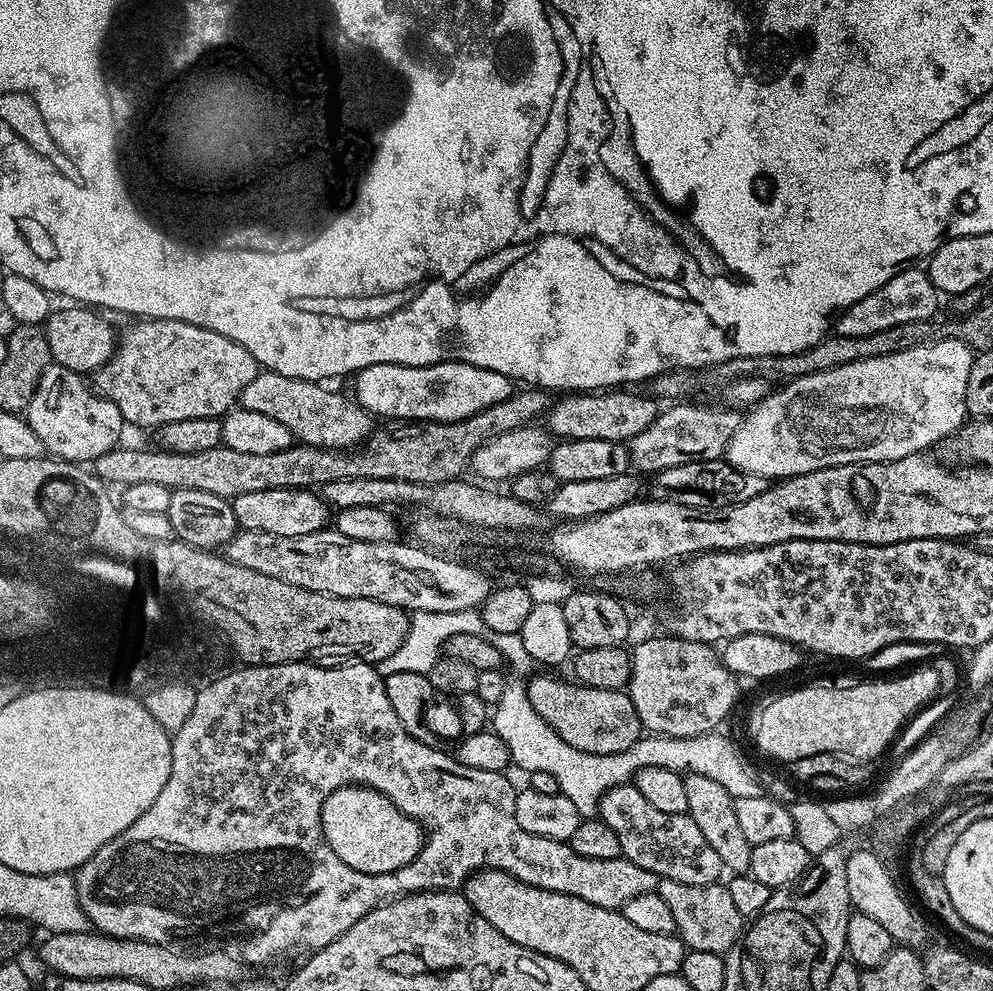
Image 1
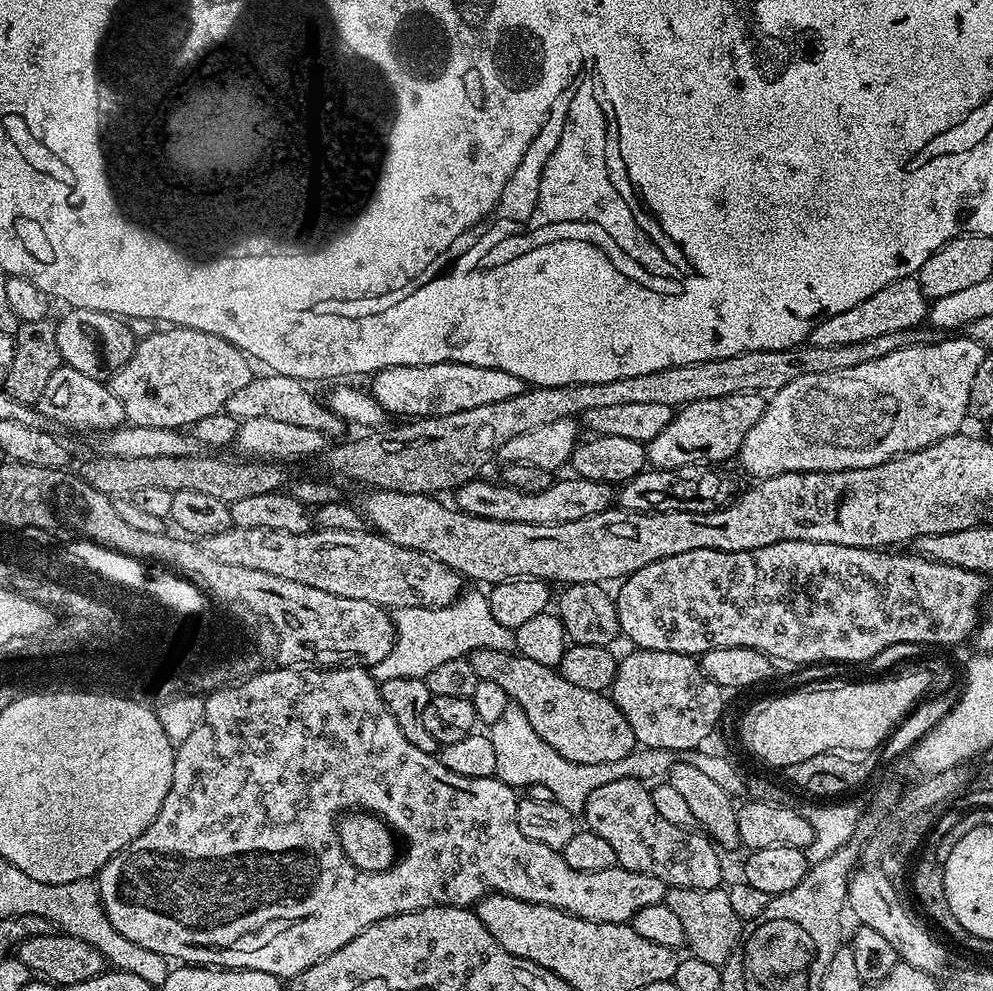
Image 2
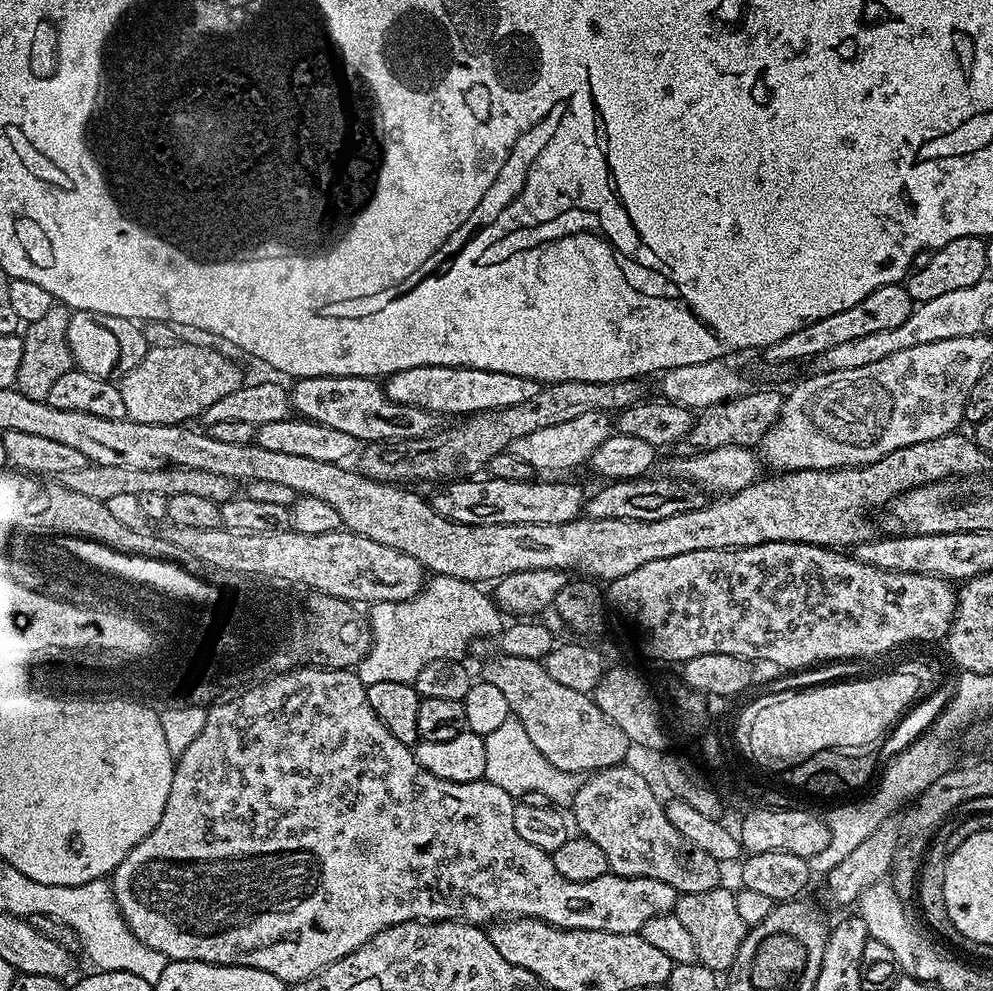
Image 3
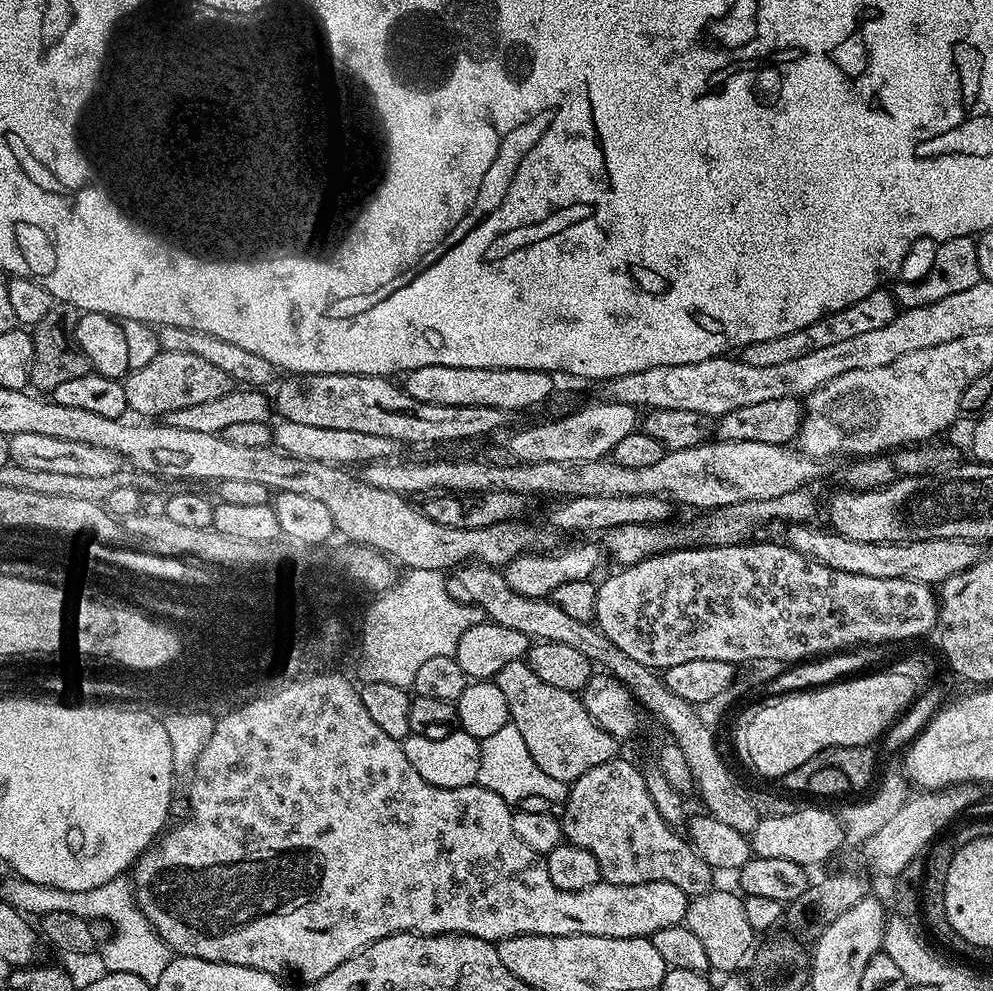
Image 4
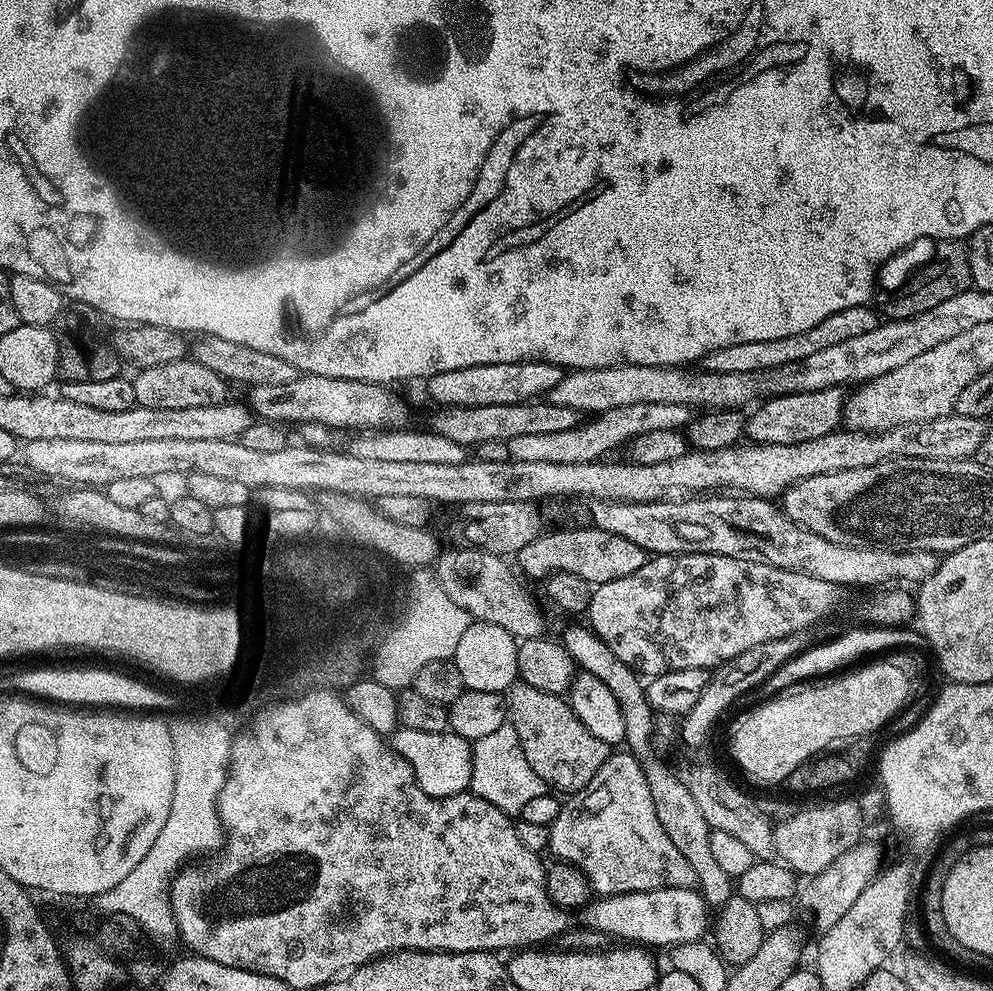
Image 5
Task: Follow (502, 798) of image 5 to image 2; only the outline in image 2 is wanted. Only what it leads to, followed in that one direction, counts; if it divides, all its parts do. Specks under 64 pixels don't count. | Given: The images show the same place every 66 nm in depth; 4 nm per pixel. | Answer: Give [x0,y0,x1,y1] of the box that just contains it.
[490,703,674,814]

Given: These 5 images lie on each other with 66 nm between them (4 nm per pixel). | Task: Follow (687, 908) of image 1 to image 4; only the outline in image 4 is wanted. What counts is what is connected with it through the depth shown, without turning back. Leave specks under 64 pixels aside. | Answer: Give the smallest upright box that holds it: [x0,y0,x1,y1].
[684,890,754,974]

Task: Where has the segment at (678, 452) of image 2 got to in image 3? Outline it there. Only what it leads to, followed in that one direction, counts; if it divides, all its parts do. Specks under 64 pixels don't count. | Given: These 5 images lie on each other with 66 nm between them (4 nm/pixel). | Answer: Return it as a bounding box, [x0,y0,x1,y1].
[686,390,784,453]

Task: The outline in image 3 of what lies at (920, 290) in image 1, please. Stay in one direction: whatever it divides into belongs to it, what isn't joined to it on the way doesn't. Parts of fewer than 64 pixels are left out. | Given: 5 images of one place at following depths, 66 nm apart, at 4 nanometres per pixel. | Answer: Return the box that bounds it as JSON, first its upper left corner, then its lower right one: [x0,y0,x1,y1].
[762,283,914,366]

